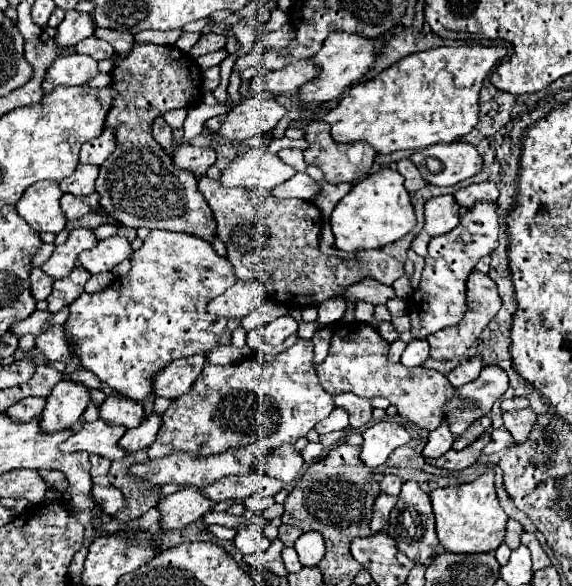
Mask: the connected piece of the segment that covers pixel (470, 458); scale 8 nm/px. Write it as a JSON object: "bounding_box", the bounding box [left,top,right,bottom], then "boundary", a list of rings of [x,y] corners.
{"bounding_box":[426,431,490,471],"boundary":[[[488,431],[480,437],[480,439],[476,439],[472,445],[468,445],[466,449],[462,449],[462,451],[454,451],[454,449],[450,449],[446,455],[442,455],[442,457],[438,457],[438,459],[426,459],[430,465],[434,465],[434,467],[442,467],[442,469],[448,469],[448,471],[462,471],[462,469],[466,469],[466,467],[470,467],[472,463],[476,463],[476,459],[478,459],[478,455],[482,453],[482,449],[488,445],[488,441],[490,441],[490,437],[488,437]]]}

